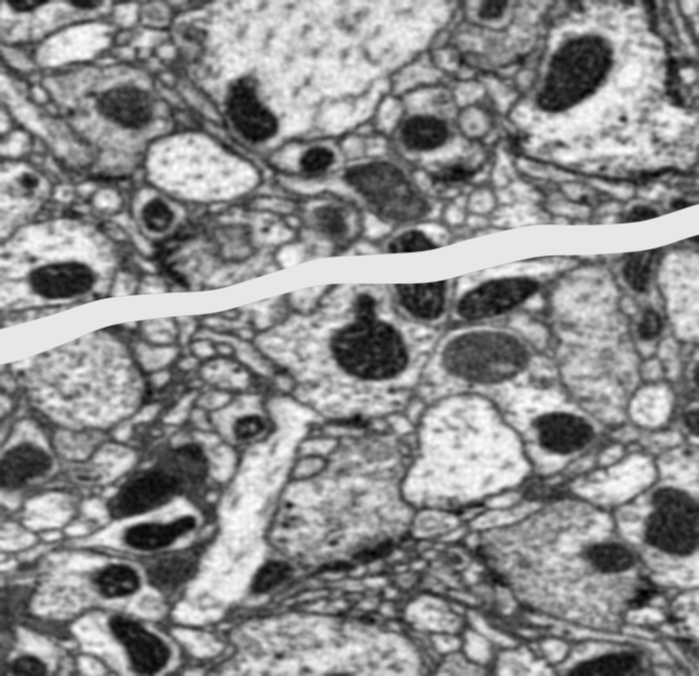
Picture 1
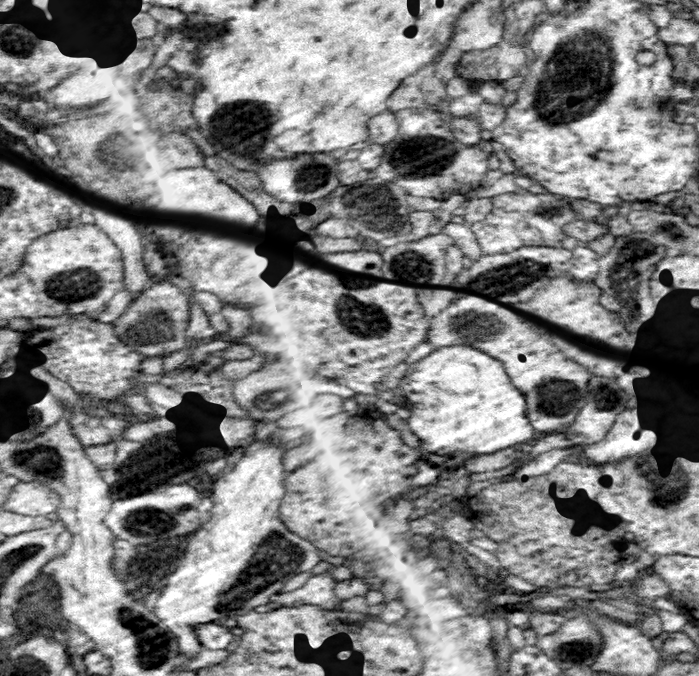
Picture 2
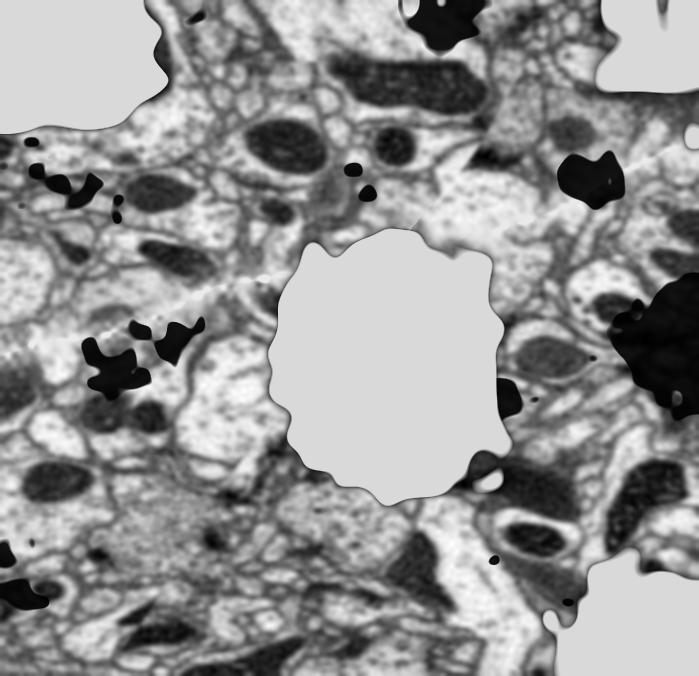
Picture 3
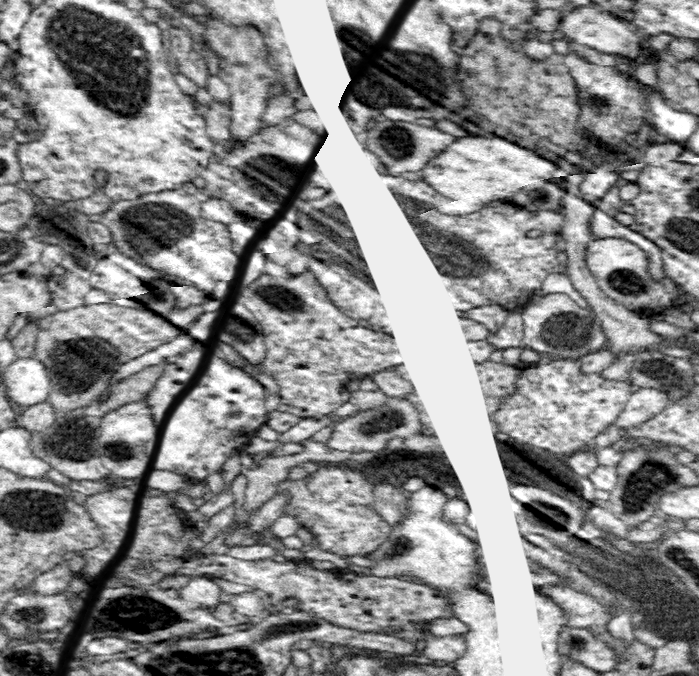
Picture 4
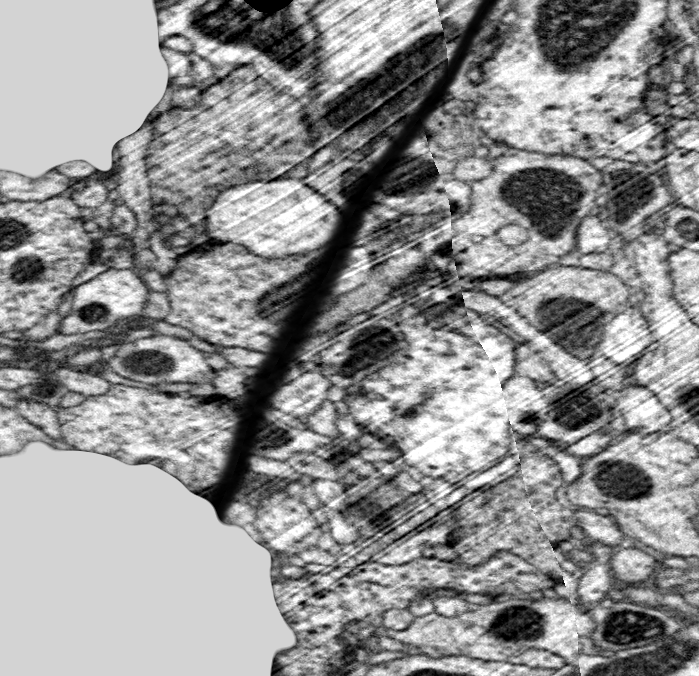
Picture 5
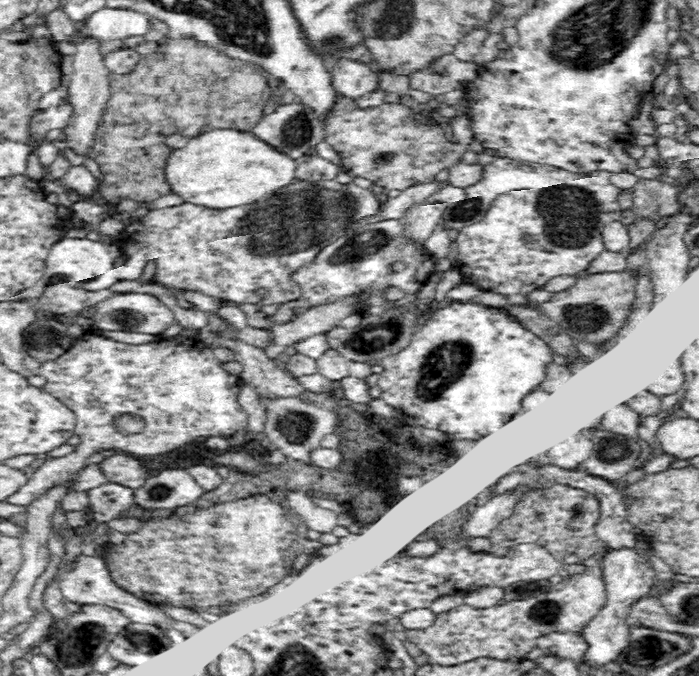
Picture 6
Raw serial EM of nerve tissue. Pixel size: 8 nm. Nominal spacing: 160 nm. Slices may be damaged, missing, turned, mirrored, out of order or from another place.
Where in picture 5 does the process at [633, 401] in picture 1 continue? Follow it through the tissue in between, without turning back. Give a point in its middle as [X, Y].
[626, 337]

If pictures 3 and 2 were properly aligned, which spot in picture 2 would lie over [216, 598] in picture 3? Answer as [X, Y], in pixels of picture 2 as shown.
[464, 562]

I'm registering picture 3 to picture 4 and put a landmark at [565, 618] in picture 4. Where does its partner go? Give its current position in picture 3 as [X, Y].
[544, 642]

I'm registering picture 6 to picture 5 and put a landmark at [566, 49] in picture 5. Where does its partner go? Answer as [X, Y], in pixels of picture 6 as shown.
[566, 74]

